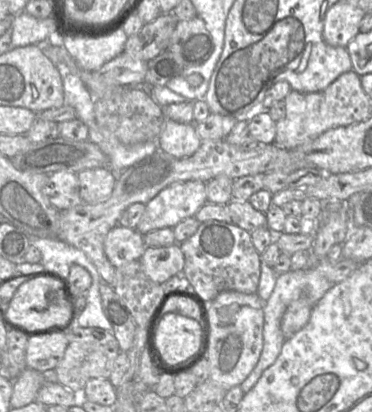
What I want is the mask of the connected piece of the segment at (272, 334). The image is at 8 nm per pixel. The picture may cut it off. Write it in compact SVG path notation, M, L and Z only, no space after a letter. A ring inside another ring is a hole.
M324 258L320 259L320 262L314 268L290 270L277 275L272 267L261 260L257 295L264 301L263 348L256 365L239 385L244 394L253 388L261 374L263 374L263 371L270 367L279 356L285 341L281 331L281 320L289 304L296 299L304 298L308 300L311 306L315 306L332 285L334 285L328 280L328 269L331 265L331 261Z

